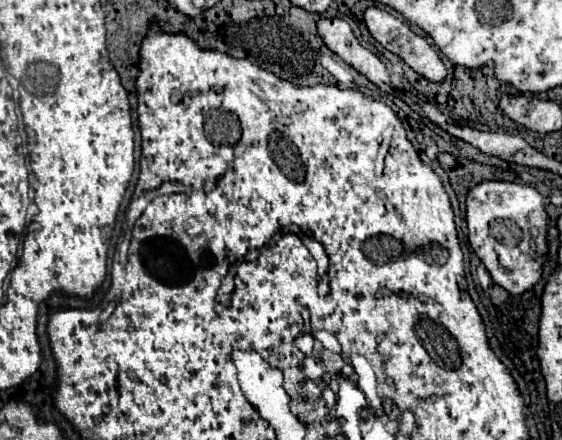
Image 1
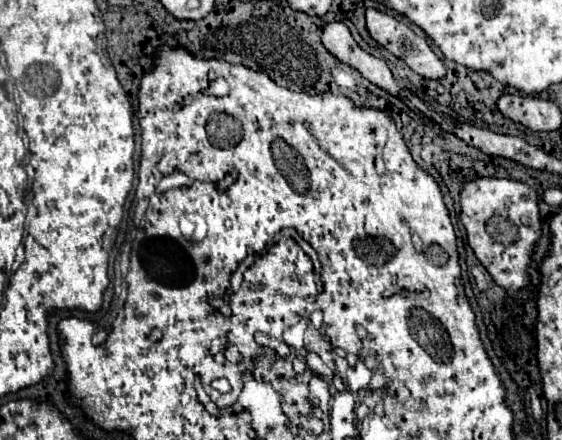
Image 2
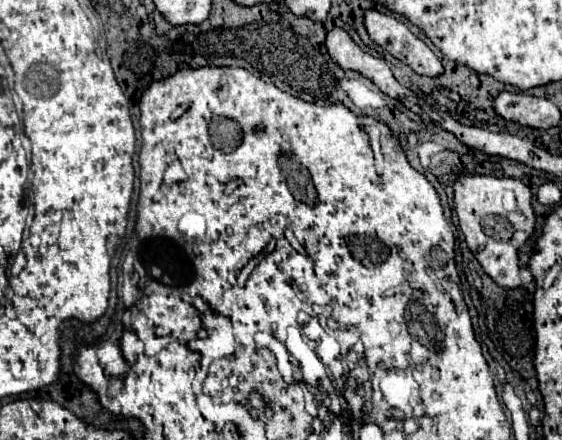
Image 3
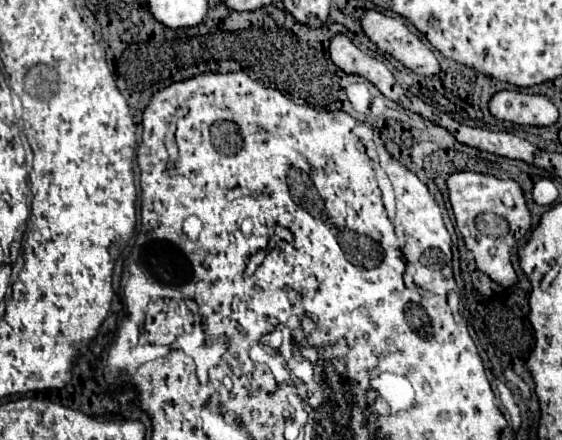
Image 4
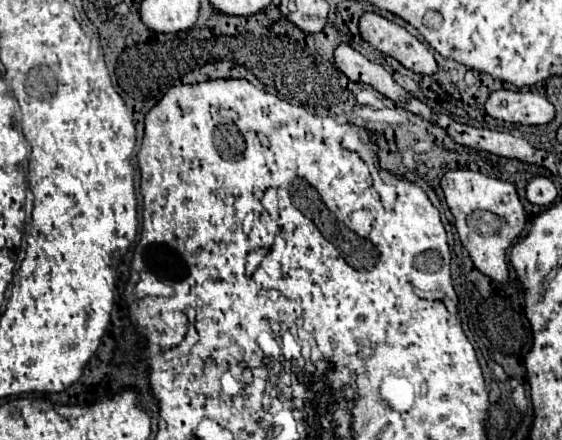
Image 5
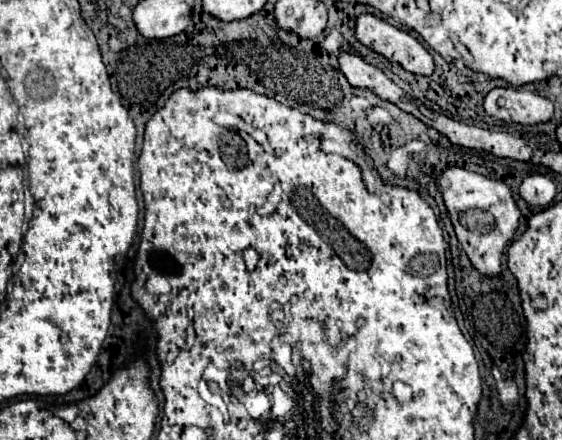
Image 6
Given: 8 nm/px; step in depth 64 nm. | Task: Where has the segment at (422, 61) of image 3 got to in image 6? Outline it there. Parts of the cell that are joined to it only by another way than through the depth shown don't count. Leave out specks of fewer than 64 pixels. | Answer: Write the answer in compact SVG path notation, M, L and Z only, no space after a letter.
M360 14L356 18L354 36L364 46L382 54L386 60L400 64L412 74L430 76L434 72L434 60L426 48L414 36L378 16Z

